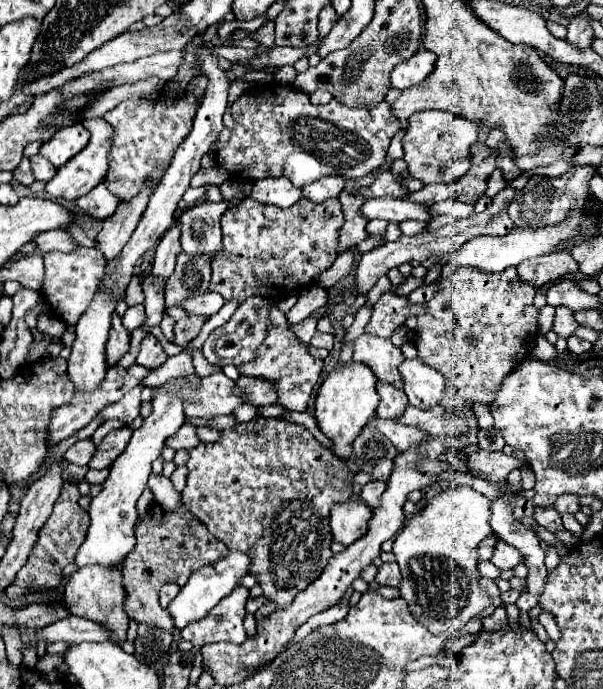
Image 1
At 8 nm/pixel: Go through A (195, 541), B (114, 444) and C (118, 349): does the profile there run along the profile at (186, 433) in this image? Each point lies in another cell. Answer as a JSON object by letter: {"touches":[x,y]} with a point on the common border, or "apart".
{"A":"apart","B":"apart","C":"apart"}

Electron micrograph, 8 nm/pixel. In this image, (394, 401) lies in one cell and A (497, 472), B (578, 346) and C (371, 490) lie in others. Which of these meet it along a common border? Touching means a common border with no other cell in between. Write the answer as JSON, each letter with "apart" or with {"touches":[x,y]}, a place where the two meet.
{"A":"apart","B":"apart","C":"apart"}

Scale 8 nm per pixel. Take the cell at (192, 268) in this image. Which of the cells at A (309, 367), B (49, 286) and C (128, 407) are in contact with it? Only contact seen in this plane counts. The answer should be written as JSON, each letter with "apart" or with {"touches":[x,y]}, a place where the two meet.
{"A":"apart","B":"apart","C":"apart"}

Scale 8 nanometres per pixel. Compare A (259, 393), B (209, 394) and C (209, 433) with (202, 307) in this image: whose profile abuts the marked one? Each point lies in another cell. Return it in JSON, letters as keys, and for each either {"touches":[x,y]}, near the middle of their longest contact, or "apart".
{"A":"apart","B":"apart","C":"apart"}

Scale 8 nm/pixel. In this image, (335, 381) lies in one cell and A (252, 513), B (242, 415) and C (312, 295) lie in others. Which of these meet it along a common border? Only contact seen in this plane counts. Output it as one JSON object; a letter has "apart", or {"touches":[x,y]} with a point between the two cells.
{"A":{"touches":[336,455]},"B":"apart","C":"apart"}

